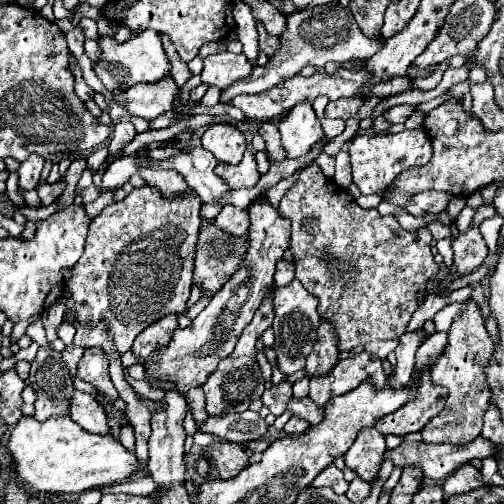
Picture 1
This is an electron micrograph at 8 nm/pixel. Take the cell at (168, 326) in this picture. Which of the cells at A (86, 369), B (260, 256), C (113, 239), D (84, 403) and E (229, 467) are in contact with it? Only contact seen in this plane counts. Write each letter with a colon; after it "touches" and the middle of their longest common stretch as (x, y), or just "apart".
A: apart
B: touches (161, 347)
C: touches (152, 324)
D: apart
E: apart

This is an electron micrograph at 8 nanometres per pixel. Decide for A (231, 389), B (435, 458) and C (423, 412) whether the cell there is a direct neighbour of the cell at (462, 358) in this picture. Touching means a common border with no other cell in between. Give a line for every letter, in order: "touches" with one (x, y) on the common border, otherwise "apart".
A: apart
B: touches (450, 443)
C: touches (446, 398)

